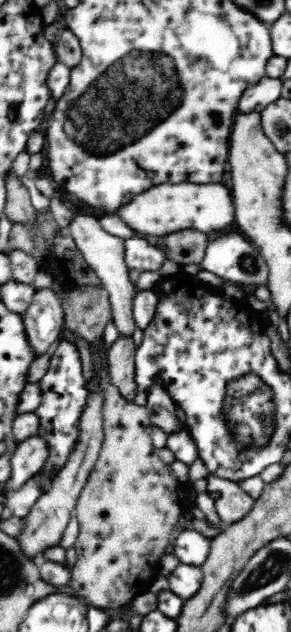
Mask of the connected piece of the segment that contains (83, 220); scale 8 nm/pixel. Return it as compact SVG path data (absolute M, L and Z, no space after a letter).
M84 213L75 215L66 231L74 237L74 241L83 253L87 264L96 272L96 275L104 284L104 289L108 290L112 317L119 333L132 335L135 326L132 302L135 285L130 283L129 268L125 262L125 239L104 231L97 219L90 215L84 215Z

